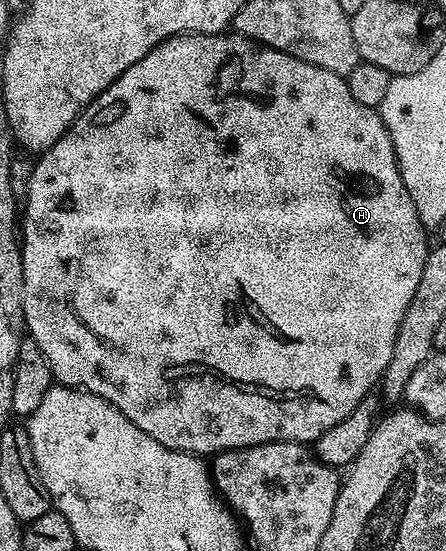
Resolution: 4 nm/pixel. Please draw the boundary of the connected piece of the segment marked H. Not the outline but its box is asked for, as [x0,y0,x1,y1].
[21,32,429,456]

